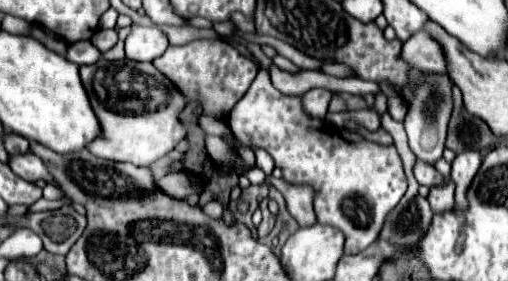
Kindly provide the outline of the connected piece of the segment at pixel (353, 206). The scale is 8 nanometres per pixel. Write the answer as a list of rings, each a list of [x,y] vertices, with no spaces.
[[[263,68],[259,70],[259,74],[257,74],[255,82],[251,84],[251,88],[247,90],[247,94],[245,94],[245,96],[235,104],[235,108],[231,110],[231,114],[229,114],[229,118],[227,118],[227,124],[229,124],[229,128],[233,130],[233,134],[237,136],[237,140],[239,140],[243,146],[249,146],[251,150],[259,150],[259,148],[261,148],[261,150],[269,152],[271,158],[275,160],[275,166],[281,168],[283,180],[285,180],[287,184],[293,184],[293,186],[305,184],[305,186],[311,186],[311,188],[313,188],[313,192],[315,192],[315,196],[313,196],[313,208],[315,208],[315,214],[317,214],[317,222],[321,222],[321,224],[325,224],[325,226],[333,226],[333,228],[337,228],[337,230],[341,230],[341,232],[345,234],[345,254],[357,254],[357,252],[365,250],[367,246],[371,246],[371,244],[377,240],[377,234],[381,232],[381,226],[383,226],[387,214],[397,206],[399,198],[401,198],[401,196],[405,194],[405,190],[407,190],[407,178],[405,178],[405,172],[403,172],[403,162],[401,162],[401,158],[399,158],[395,146],[379,146],[379,144],[375,144],[375,142],[365,142],[365,140],[363,140],[363,142],[347,142],[347,140],[341,136],[341,132],[339,132],[333,124],[329,124],[327,120],[309,118],[309,116],[305,114],[303,106],[301,106],[301,96],[287,96],[287,94],[281,94],[281,92],[271,84],[271,80],[269,80],[269,70],[263,70]]]

